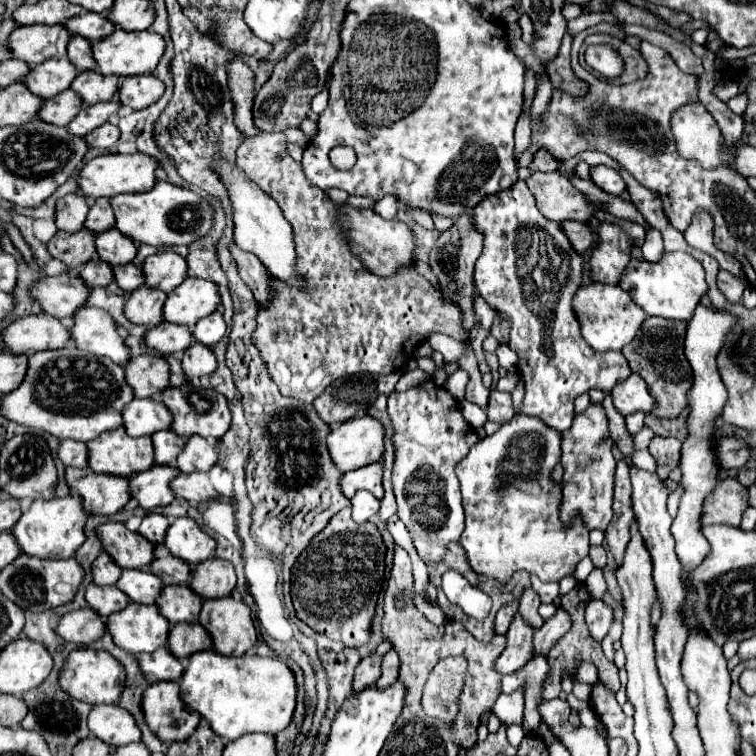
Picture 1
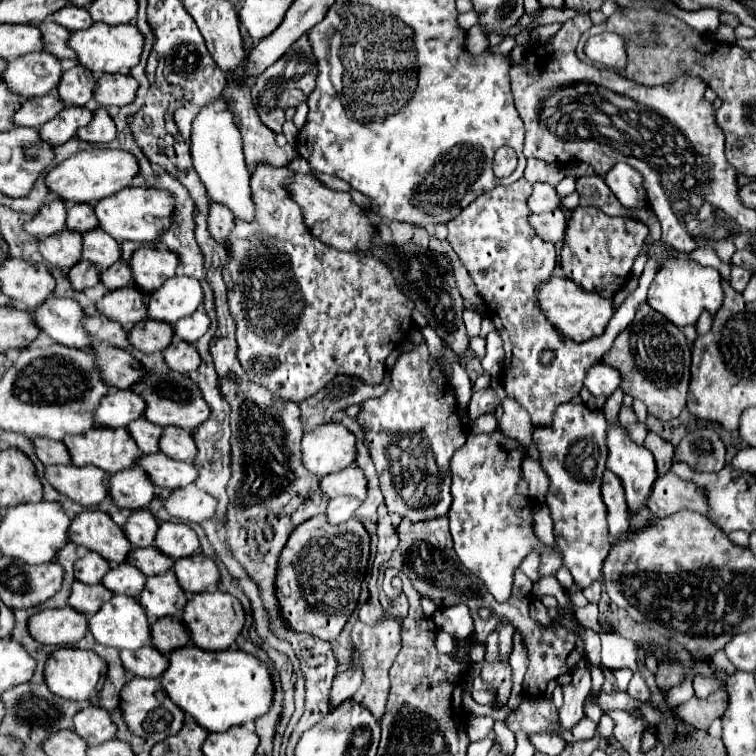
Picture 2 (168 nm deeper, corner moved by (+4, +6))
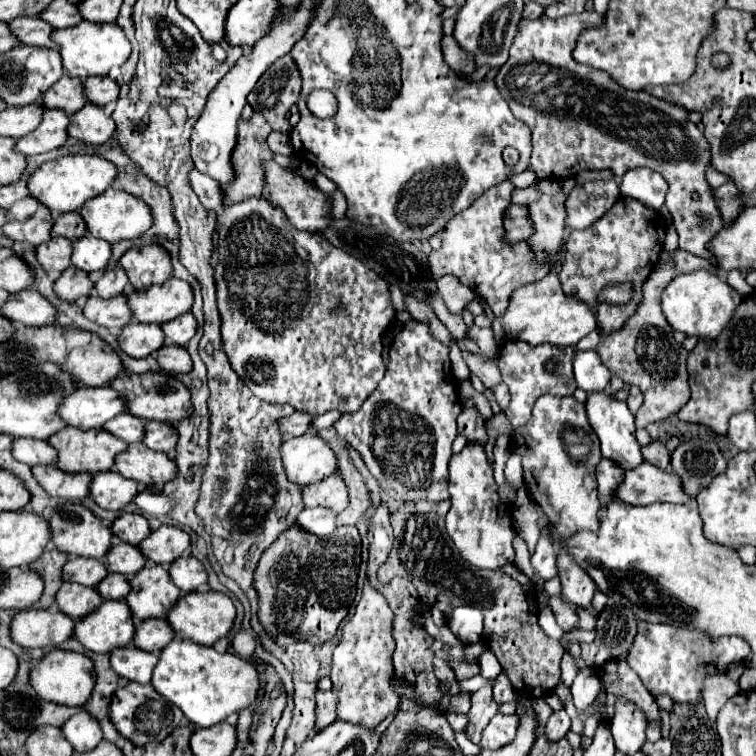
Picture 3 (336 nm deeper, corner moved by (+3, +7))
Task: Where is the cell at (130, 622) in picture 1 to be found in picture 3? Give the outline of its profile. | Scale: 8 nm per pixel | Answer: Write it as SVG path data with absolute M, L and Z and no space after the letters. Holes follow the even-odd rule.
M107 600L97 610L93 610L93 614L87 614L85 618L75 622L75 636L87 650L93 652L111 652L115 648L129 646L133 642L133 634L135 622L129 614L129 606L125 606L123 600Z

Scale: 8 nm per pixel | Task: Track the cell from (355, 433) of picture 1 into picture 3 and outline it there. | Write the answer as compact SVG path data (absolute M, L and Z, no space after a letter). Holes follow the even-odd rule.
M319 434L287 438L281 446L281 454L289 480L301 486L321 482L337 472L337 456Z

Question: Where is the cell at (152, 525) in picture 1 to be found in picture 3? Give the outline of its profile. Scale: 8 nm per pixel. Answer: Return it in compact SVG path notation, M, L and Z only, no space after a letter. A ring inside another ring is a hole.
M121 514L111 524L111 532L121 542L127 542L127 544L137 546L137 542L145 540L145 536L151 534L151 528L149 528L147 518L141 516L141 514Z

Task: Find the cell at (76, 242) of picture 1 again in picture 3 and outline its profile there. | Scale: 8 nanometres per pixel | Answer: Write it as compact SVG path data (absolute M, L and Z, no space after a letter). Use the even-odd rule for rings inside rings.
M51 238L37 246L37 258L47 272L63 272L71 266L73 242L69 238Z

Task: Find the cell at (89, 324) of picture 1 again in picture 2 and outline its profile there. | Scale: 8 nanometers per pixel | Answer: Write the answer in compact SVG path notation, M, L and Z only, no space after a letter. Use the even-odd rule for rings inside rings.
M50 295L40 307L32 309L36 327L50 335L56 343L76 349L90 349L92 339L86 335L80 319L84 317L82 307L72 299L60 299Z

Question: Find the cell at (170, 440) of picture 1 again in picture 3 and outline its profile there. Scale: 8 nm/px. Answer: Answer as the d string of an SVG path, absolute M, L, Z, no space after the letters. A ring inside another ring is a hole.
M129 412L119 414L117 418L113 418L113 422L107 422L103 428L109 430L111 434L115 434L117 438L125 440L127 444L141 442L145 436L145 424Z

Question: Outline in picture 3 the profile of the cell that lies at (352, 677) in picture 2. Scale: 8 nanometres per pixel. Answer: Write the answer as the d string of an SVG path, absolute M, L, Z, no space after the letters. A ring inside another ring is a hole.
M319 690L317 692L317 728L325 728L325 724L337 718L337 690Z

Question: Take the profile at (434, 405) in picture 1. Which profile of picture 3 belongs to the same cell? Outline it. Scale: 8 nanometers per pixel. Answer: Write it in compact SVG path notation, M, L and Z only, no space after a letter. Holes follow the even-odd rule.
M407 322L401 334L395 338L391 352L387 374L375 392L363 402L361 410L353 414L343 414L337 422L337 434L351 444L367 464L369 472L377 478L379 486L399 502L443 502L449 500L449 474L447 462L451 458L451 444L457 436L457 416L461 412L459 396L457 396L457 382L449 376L449 348L437 342L431 334L427 324L423 322Z

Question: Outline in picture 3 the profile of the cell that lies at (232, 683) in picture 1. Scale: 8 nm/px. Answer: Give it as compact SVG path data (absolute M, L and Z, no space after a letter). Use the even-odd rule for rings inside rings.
M175 638L161 652L151 684L169 702L179 706L191 724L209 728L255 704L259 694L259 672L249 660L243 660L237 654L221 654L215 648Z

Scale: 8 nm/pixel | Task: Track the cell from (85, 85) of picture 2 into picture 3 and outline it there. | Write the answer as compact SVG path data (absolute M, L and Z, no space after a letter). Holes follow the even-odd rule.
M63 76L61 80L57 80L45 92L43 104L47 108L61 108L61 110L65 110L69 114L75 114L77 110L81 110L81 106L87 104L85 90L83 90L83 82L79 78Z

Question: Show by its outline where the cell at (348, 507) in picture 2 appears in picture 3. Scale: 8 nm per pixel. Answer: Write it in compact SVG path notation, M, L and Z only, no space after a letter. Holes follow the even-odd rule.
M321 506L321 508L305 508L299 514L297 524L307 532L313 532L317 536L325 536L335 530L335 520L337 520L337 512L325 510Z

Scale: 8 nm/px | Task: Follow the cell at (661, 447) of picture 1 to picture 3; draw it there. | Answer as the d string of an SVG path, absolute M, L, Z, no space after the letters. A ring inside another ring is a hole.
M651 440L651 444L643 446L641 452L643 452L645 462L649 462L649 464L659 466L659 468L663 468L663 470L669 466L669 452L667 452L667 448L665 448L663 442Z

